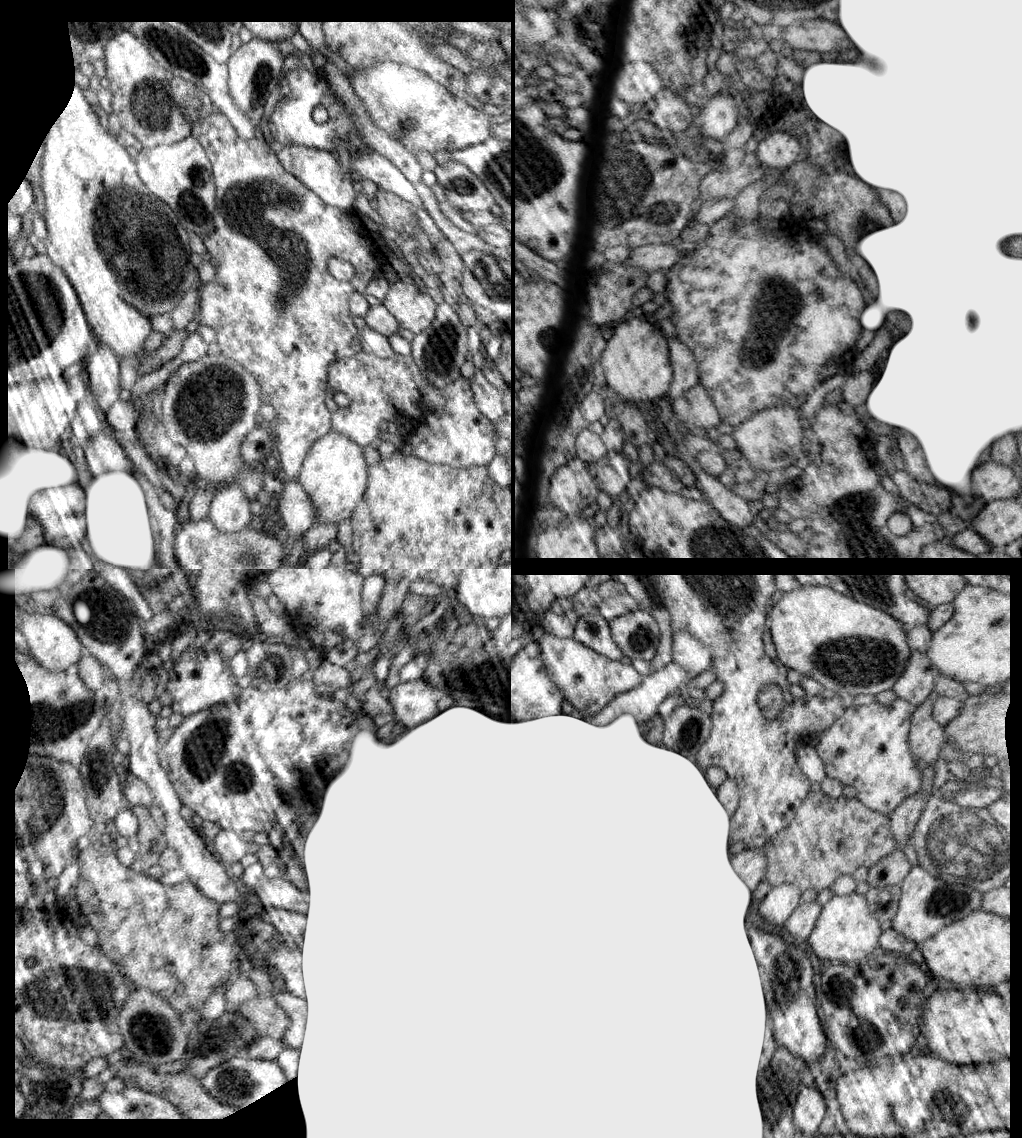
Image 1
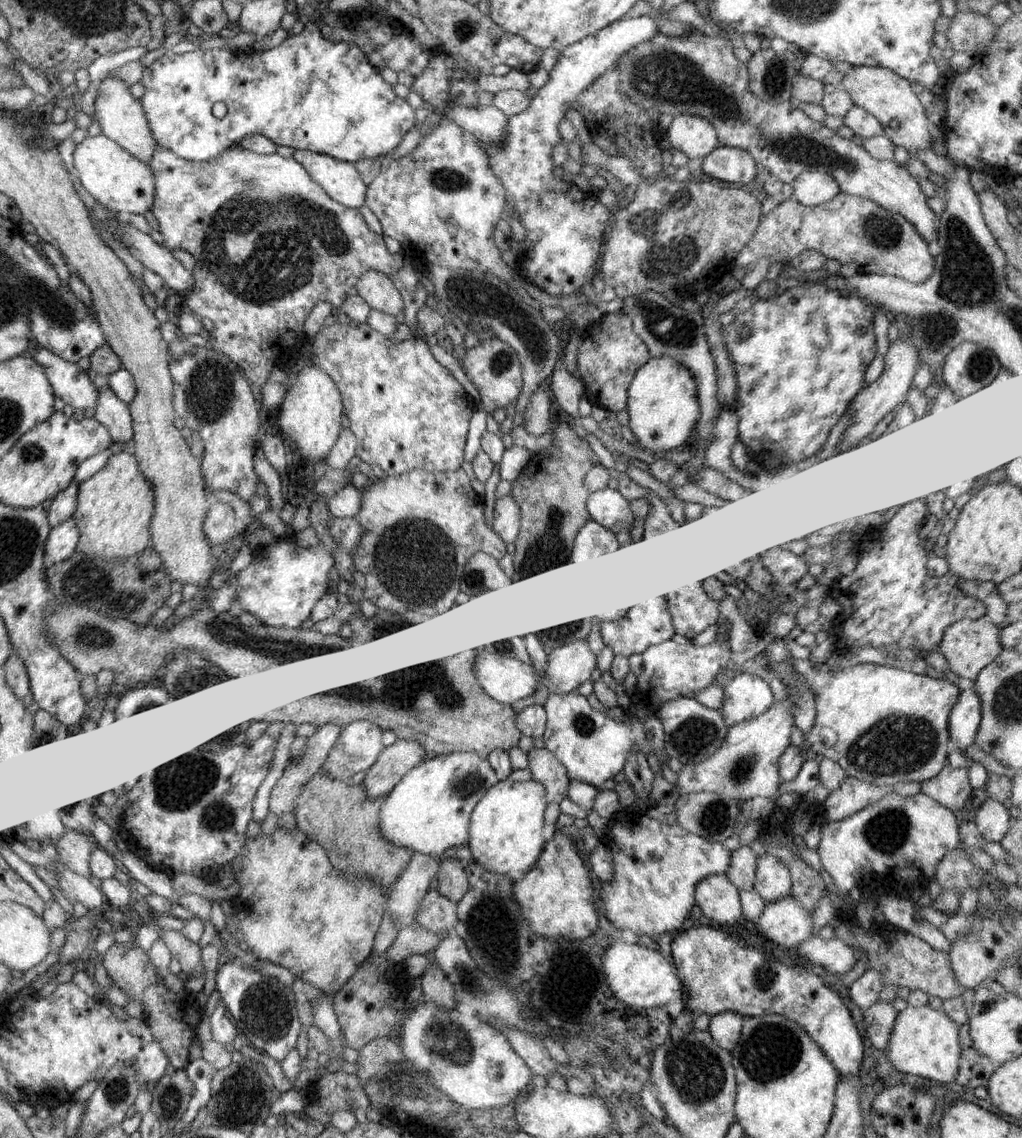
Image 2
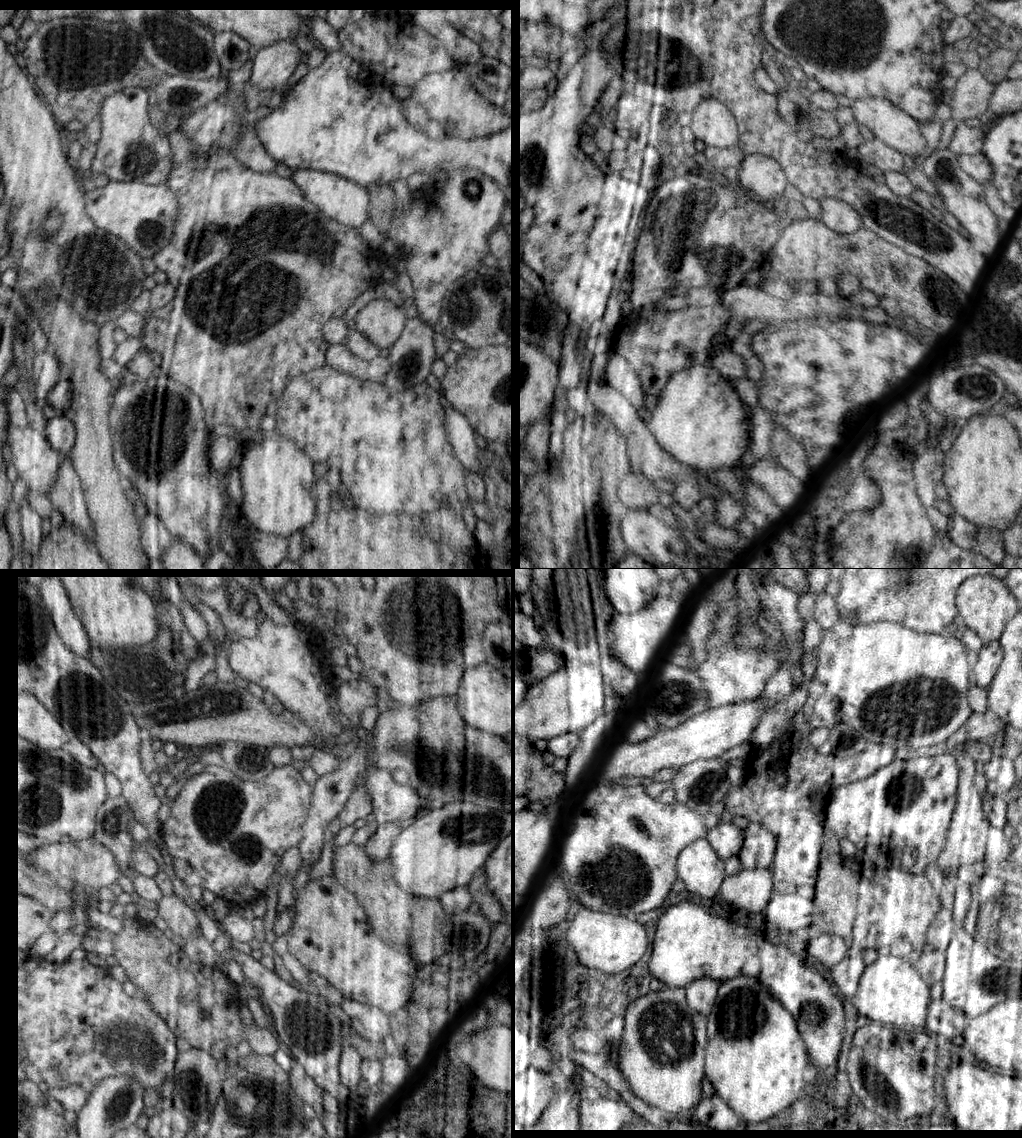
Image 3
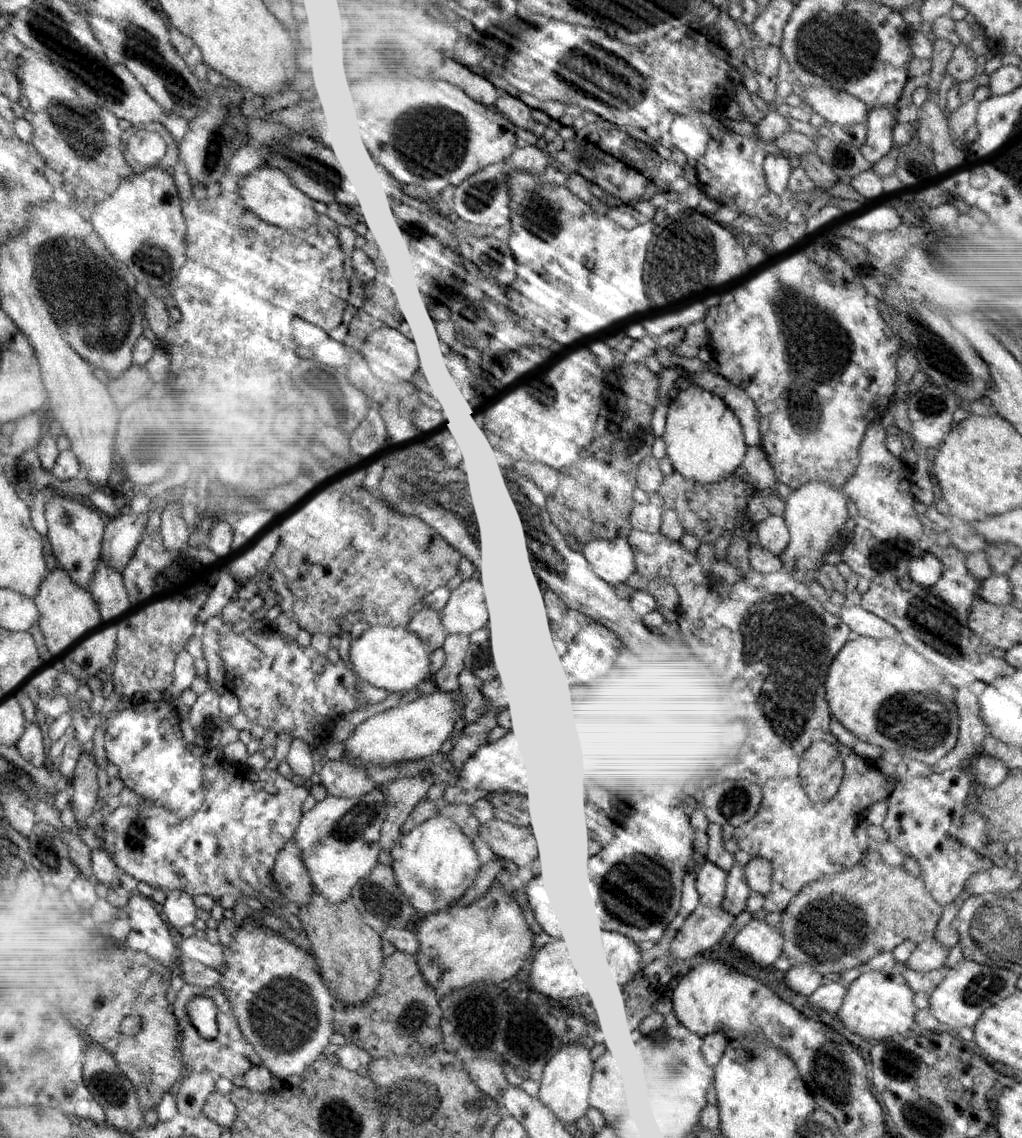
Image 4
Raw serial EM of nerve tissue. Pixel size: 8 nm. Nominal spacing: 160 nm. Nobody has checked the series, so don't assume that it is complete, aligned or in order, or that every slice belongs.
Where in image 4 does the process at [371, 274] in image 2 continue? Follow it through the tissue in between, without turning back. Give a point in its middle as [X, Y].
[395, 358]

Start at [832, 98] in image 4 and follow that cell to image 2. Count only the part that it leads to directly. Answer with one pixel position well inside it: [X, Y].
[876, 89]

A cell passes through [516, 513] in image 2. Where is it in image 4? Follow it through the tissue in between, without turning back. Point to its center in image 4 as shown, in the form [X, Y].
[469, 607]

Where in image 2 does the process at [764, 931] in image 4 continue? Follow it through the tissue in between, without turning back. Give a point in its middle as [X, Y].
[833, 956]

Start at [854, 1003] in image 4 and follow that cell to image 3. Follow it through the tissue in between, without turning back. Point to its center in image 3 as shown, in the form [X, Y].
[890, 993]

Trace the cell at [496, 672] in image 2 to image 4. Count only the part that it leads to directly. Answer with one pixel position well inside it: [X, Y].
[390, 658]

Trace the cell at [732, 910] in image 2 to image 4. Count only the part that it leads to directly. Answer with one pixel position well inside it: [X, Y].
[711, 884]

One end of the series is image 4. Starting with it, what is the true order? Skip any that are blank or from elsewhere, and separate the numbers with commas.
4, 1, 3, 2

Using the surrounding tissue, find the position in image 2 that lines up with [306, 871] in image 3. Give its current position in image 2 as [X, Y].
[272, 846]

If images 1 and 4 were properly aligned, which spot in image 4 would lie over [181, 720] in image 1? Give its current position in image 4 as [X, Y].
[124, 784]

